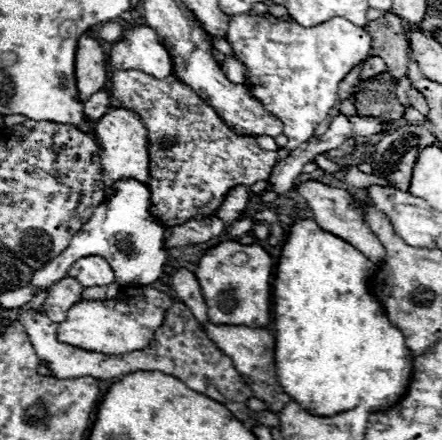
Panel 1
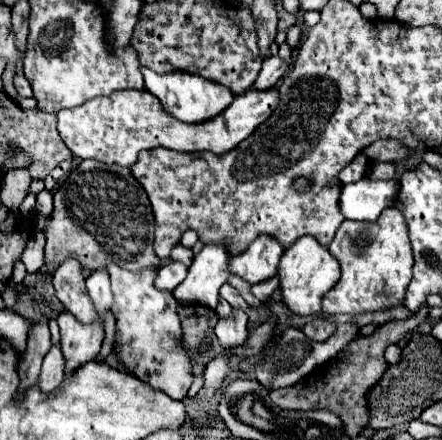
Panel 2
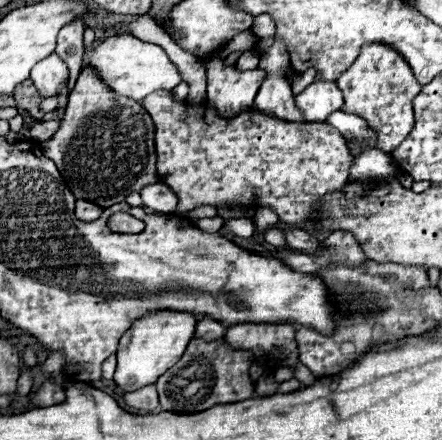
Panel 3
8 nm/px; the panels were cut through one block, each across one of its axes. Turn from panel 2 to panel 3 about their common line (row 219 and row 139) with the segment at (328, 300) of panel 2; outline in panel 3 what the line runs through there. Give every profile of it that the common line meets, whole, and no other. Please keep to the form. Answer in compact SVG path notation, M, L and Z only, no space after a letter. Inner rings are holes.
M364 44L358 58L336 82L344 94L344 112L360 114L368 122L368 126L376 130L376 146L380 150L390 154L402 142L402 138L410 134L414 126L412 98L420 92L422 86L414 78L408 62L400 54L396 54L394 48L386 44Z

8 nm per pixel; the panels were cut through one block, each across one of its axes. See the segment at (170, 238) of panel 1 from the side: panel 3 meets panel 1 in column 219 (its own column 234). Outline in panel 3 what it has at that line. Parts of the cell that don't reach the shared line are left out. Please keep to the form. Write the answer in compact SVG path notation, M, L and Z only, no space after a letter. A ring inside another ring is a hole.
M230 218L230 220L224 220L222 230L230 232L238 238L246 238L246 236L254 234L254 224L250 218Z

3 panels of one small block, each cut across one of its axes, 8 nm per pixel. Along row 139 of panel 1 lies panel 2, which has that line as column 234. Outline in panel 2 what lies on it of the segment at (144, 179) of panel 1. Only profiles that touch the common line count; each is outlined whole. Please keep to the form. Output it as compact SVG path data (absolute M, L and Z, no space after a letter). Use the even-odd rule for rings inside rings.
M118 90L110 96L92 98L90 102L58 112L58 132L66 146L78 158L94 158L106 164L118 166L134 166L138 160L138 152L150 148L170 148L176 152L204 152L210 150L214 154L224 154L246 140L256 126L260 126L268 114L278 106L276 90L248 90L246 94L234 96L232 104L220 112L218 116L198 122L186 124L178 122L172 114L162 110L162 104L148 90Z

